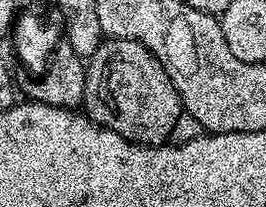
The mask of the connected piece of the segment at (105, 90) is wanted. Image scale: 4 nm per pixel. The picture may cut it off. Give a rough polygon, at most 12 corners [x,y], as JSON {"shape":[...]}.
{"shape":[[104,39],[81,108],[135,144],[174,137],[183,103],[141,42]]}

